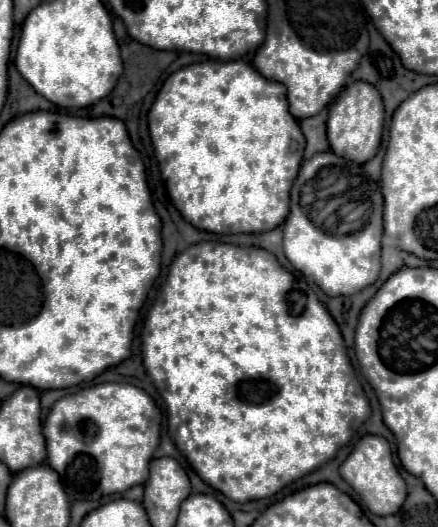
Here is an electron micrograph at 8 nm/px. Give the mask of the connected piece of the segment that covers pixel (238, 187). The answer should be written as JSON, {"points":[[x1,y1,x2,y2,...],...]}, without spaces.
{"points":[[204,60,176,70,148,112,148,130,166,192,192,226,216,234,254,234,280,226,288,216,290,186,298,174,306,140,288,112,286,88,266,80,248,62]]}

